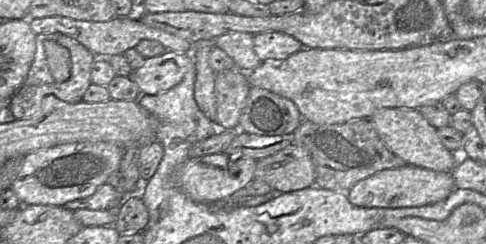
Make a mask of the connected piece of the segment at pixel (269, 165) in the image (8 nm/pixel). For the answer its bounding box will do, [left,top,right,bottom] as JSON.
[254,145,315,193]

